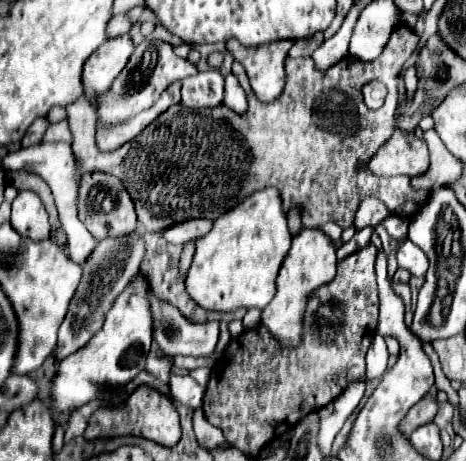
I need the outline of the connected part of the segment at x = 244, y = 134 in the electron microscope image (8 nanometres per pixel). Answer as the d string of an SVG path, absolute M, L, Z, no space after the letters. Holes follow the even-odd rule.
M400 24L390 36L390 42L386 44L382 56L370 64L344 58L336 66L332 66L328 72L320 72L314 66L312 58L290 58L290 64L286 66L286 92L282 92L274 102L260 102L248 84L246 72L244 72L244 88L248 90L248 112L244 116L232 114L228 106L210 110L210 112L190 112L182 104L170 106L166 112L162 112L150 126L144 128L142 134L136 136L136 140L126 142L122 148L114 152L102 152L96 142L96 108L92 108L92 102L86 98L78 98L72 106L66 108L66 120L70 126L70 132L74 136L74 154L76 154L80 166L80 172L106 172L112 176L118 176L128 190L138 224L144 232L160 234L166 228L194 220L194 218L210 218L216 220L222 212L238 206L246 196L250 196L256 190L262 190L266 186L274 186L280 192L284 214L290 212L290 208L296 204L302 216L304 228L322 226L326 222L336 222L340 228L350 228L354 214L360 206L360 196L376 196L380 198L390 212L394 212L400 218L412 218L422 204L428 200L426 190L412 190L408 176L394 176L394 178L378 178L370 170L358 170L356 164L368 162L378 148L390 138L394 132L394 110L398 106L398 86L396 78L402 70L402 64L412 56L412 52L418 48L418 36L410 32L406 26ZM380 80L388 86L388 98L384 108L370 110L366 108L362 100L362 86L366 82ZM322 96L322 108L330 110L328 102L332 104L332 114L318 112L318 102ZM330 130L344 130L344 140L330 132Z

